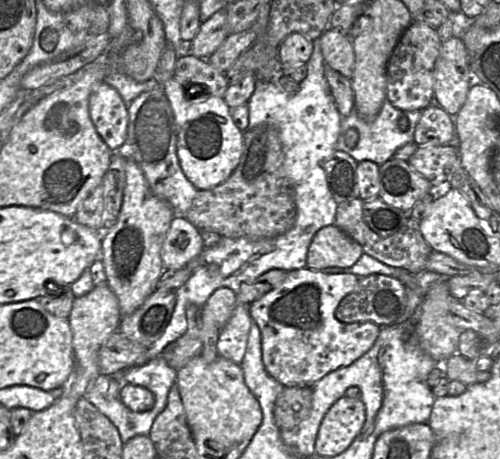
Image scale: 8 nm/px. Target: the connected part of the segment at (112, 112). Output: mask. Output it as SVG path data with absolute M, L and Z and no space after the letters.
M104 81L90 93L88 109L91 121L111 151L125 143L128 126L128 104L116 89Z

